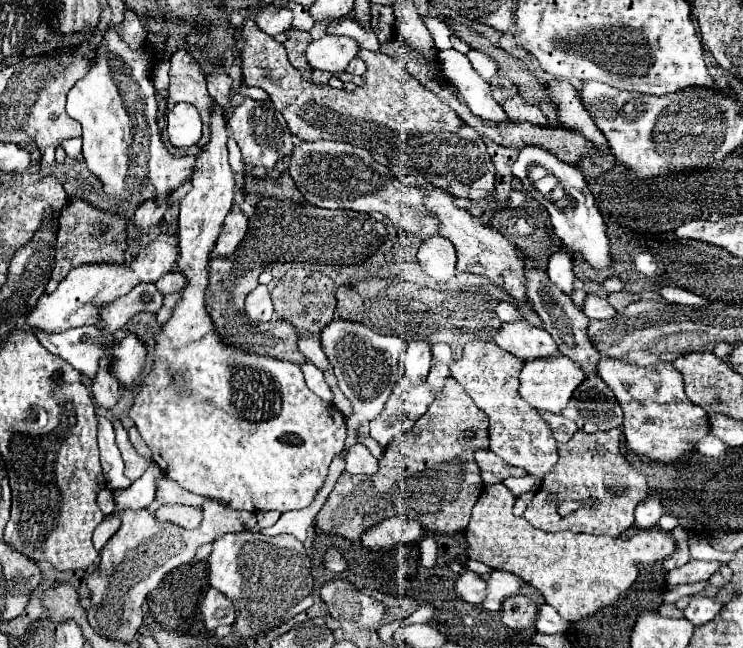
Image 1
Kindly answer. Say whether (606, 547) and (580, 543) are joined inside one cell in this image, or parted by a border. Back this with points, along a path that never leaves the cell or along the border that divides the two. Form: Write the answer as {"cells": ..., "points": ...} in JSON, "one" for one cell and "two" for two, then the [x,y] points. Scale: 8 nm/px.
{"cells":"one","points":[[606,549],[592,553]]}

